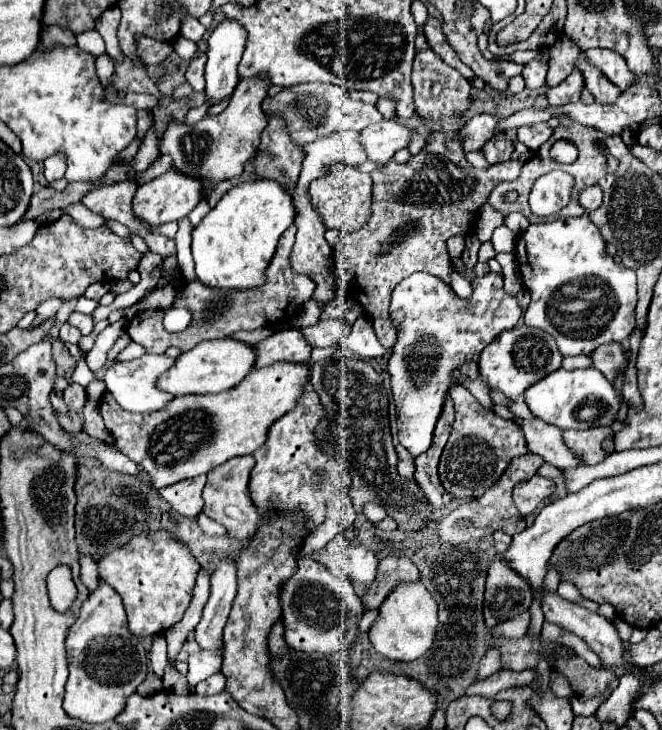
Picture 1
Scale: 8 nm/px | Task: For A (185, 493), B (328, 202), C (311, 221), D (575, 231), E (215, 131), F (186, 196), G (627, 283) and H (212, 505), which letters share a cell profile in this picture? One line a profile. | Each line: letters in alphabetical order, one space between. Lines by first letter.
A
B
C
D G
E
F
H

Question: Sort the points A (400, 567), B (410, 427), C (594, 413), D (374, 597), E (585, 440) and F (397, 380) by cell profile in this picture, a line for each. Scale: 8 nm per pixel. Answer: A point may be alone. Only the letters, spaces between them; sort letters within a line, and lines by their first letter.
A D
B F
C
E

